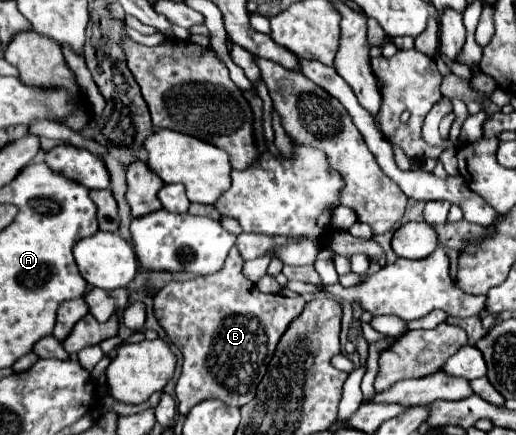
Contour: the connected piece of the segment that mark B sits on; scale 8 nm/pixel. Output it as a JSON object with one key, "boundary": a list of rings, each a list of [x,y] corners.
{"boundary":[[[232,247],[224,267],[214,275],[190,281],[170,281],[154,297],[154,315],[170,341],[182,351],[182,375],[176,383],[178,411],[186,415],[204,399],[220,399],[230,407],[244,407],[254,399],[278,339],[304,307],[304,297],[286,299],[266,295],[242,273],[244,259]]]}

